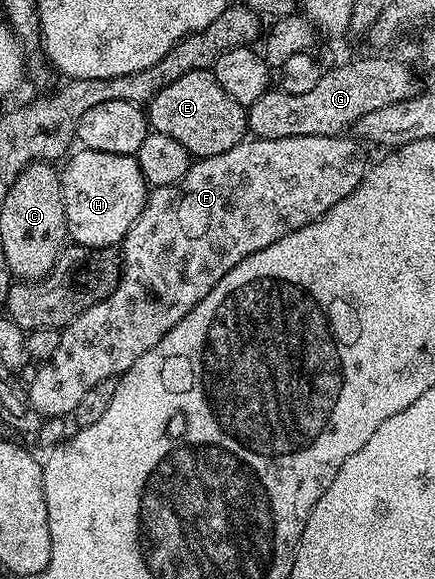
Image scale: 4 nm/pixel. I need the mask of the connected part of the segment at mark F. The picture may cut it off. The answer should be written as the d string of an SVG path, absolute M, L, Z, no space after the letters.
M339 135L336 137L289 137L279 141L244 139L236 147L232 147L232 151L224 151L220 155L195 160L189 171L176 183L153 186L147 192L144 211L140 211L136 223L132 223L128 235L122 240L120 246L122 278L118 280L117 287L100 303L85 309L82 314L74 318L71 325L61 330L60 347L56 347L56 355L52 355L48 363L49 368L54 368L54 377L38 377L31 385L28 385L30 404L42 414L43 418L73 414L76 403L80 403L80 399L84 399L84 395L88 395L88 391L92 391L96 383L104 383L108 374L115 379L121 377L123 373L130 370L132 363L136 363L136 359L140 359L140 355L152 351L152 347L156 347L156 343L160 343L160 339L164 339L164 335L168 335L168 331L172 331L172 327L176 327L176 323L180 323L180 319L184 319L184 315L188 315L188 311L192 311L192 307L196 307L196 303L200 303L200 299L204 299L204 295L208 295L208 291L212 291L212 287L216 287L216 283L220 283L220 279L224 279L224 275L228 275L228 271L236 267L236 263L276 243L276 239L320 219L329 209L336 207L340 199L352 195L352 191L356 191L356 187L362 182L364 168L362 169L362 157L358 154L359 142L349 141L348 138L349 136Z

